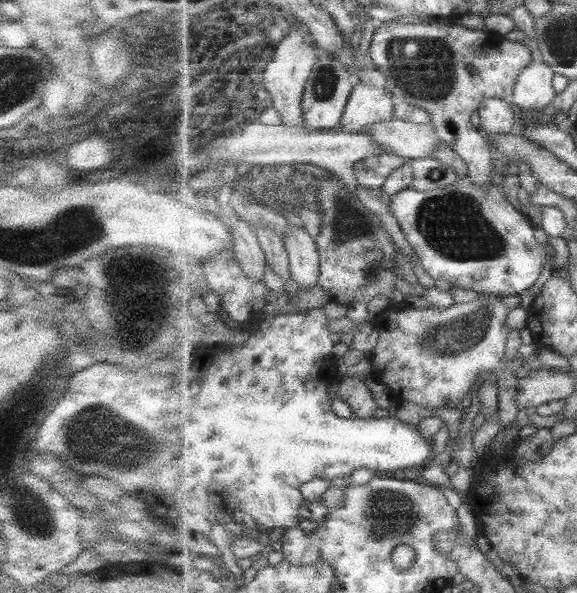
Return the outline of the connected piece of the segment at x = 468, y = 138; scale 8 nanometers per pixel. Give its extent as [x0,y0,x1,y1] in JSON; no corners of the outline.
[370,21,534,193]

